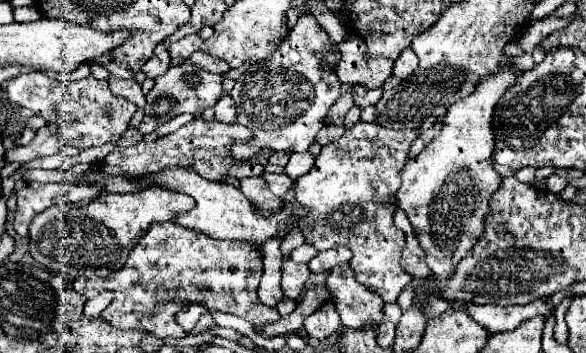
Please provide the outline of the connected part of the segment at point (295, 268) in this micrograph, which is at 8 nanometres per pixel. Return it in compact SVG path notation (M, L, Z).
M292 258L282 260L282 290L288 298L298 300L308 276L310 270L306 264L296 264Z

